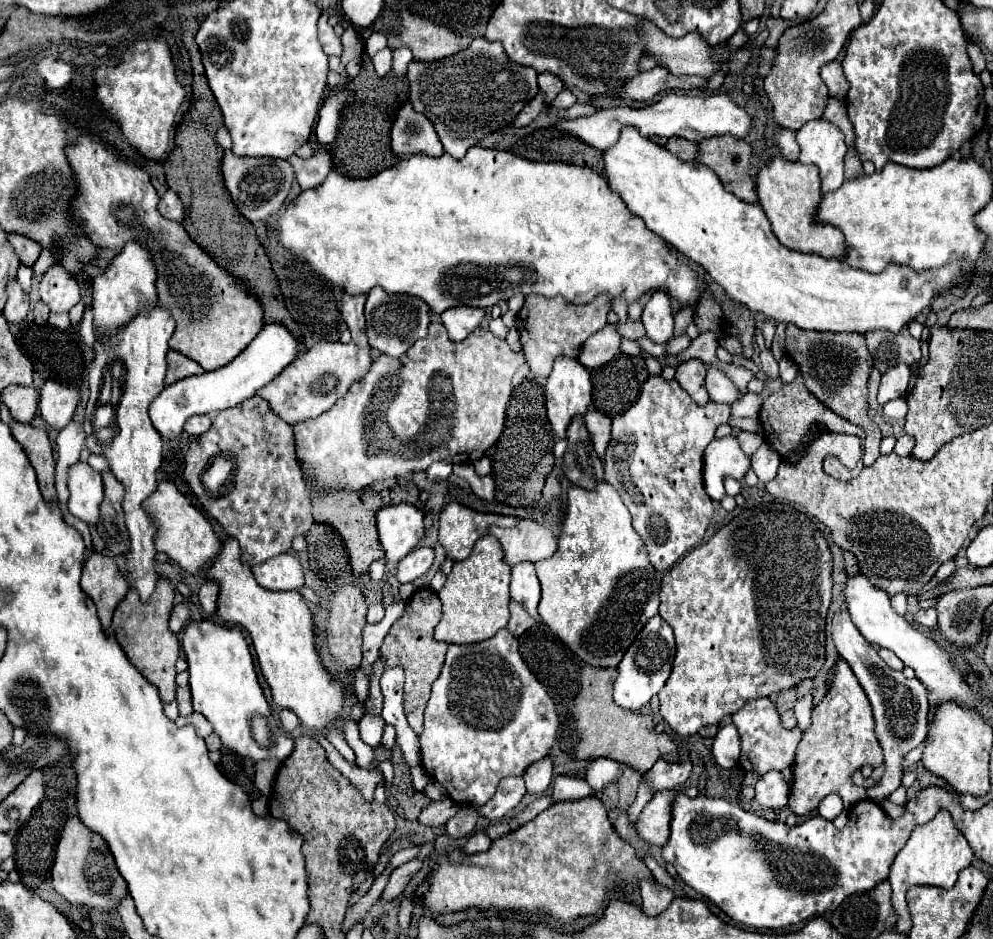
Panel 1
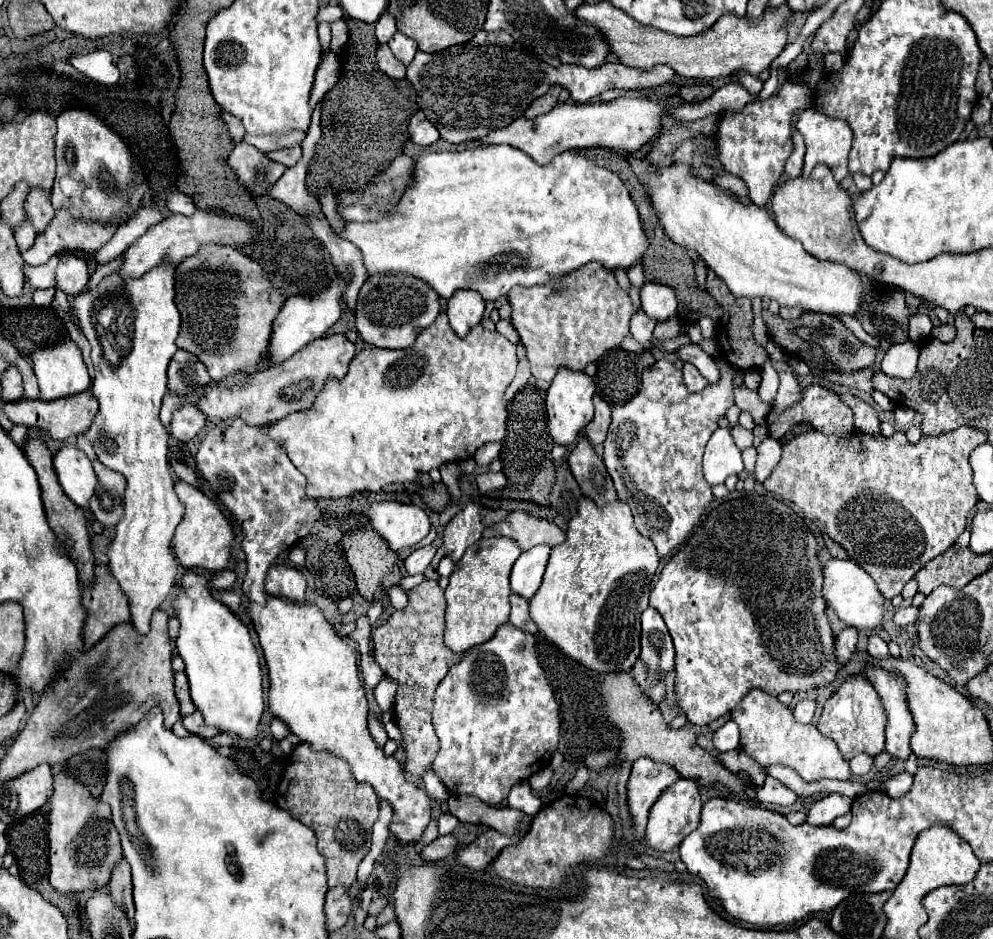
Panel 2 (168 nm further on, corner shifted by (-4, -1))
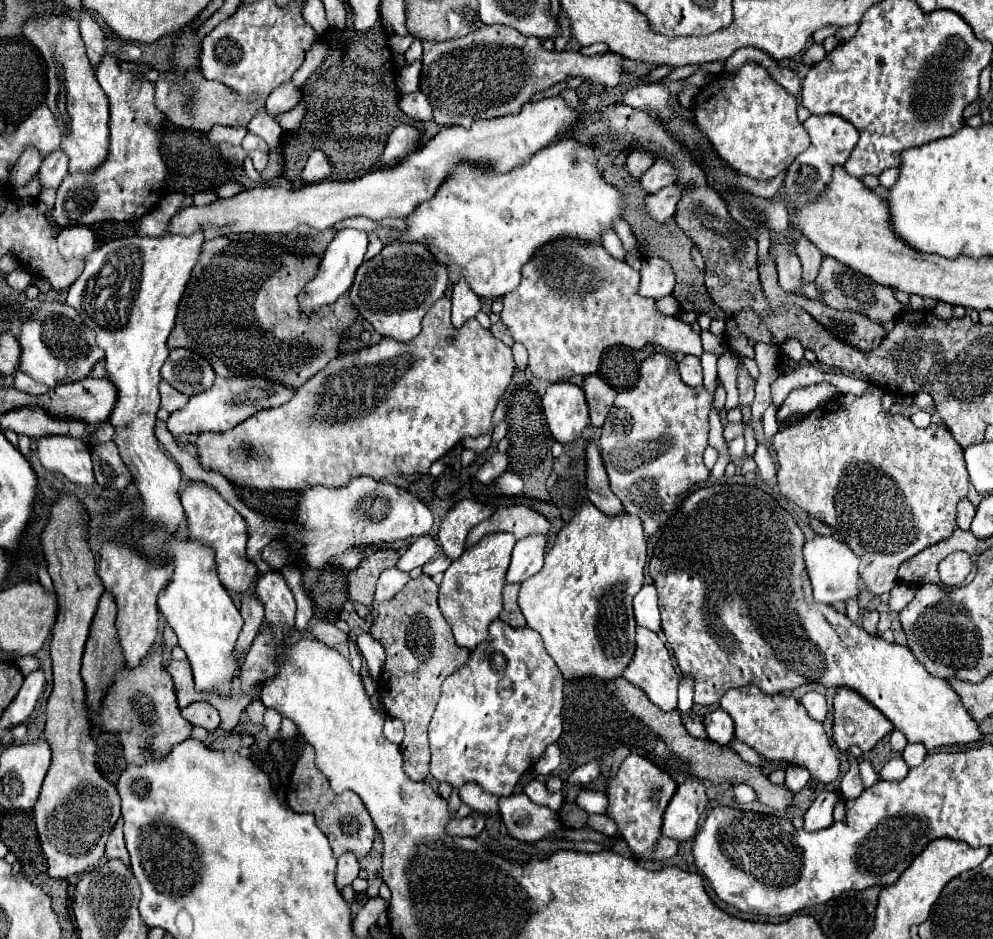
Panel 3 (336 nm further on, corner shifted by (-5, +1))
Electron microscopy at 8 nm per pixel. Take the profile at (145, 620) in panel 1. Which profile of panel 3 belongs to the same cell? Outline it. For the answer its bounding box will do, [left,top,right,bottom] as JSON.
[90,647,192,765]

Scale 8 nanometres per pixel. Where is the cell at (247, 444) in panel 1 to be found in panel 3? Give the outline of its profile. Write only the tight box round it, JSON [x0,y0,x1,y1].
[234,593,264,659]

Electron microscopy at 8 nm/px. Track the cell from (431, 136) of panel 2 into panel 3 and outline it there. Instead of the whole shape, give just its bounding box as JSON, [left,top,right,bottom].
[400,91,432,121]

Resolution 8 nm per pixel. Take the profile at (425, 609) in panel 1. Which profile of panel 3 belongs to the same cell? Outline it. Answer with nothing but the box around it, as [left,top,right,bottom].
[370,575,470,781]

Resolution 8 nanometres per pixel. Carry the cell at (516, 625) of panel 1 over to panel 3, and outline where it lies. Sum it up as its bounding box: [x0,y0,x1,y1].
[500,583,526,627]

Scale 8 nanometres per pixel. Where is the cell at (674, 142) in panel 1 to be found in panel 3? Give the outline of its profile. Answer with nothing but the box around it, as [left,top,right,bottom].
[626,151,654,179]

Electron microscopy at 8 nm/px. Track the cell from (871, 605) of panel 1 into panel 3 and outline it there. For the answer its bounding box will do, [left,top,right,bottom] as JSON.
[802,535,860,607]

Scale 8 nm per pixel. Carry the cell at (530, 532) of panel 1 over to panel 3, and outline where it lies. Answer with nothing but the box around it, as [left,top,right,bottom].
[466,505,550,549]

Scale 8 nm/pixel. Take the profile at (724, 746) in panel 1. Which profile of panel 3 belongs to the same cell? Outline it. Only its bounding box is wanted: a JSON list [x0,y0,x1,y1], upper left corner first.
[704,709,734,745]

